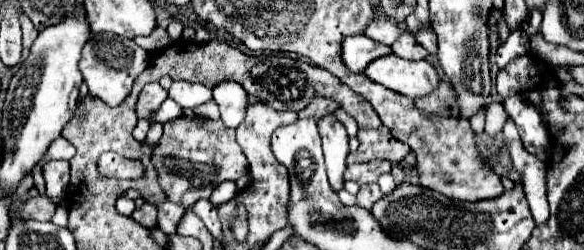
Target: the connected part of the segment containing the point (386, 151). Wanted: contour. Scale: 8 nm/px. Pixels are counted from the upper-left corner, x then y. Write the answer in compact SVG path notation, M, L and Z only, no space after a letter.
M385 126L381 128L363 128L357 132L359 148L357 152L349 154L347 164L357 162L371 162L371 160L387 160L387 162L401 162L411 148L399 140L395 140Z

